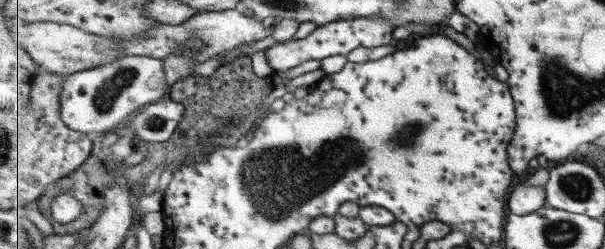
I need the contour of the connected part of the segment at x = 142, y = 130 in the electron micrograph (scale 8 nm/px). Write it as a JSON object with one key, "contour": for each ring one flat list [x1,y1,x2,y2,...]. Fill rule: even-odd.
{"contour":[[169,96,146,105,130,117,125,126,133,126,140,139,165,142,174,137,186,116,186,106]]}

